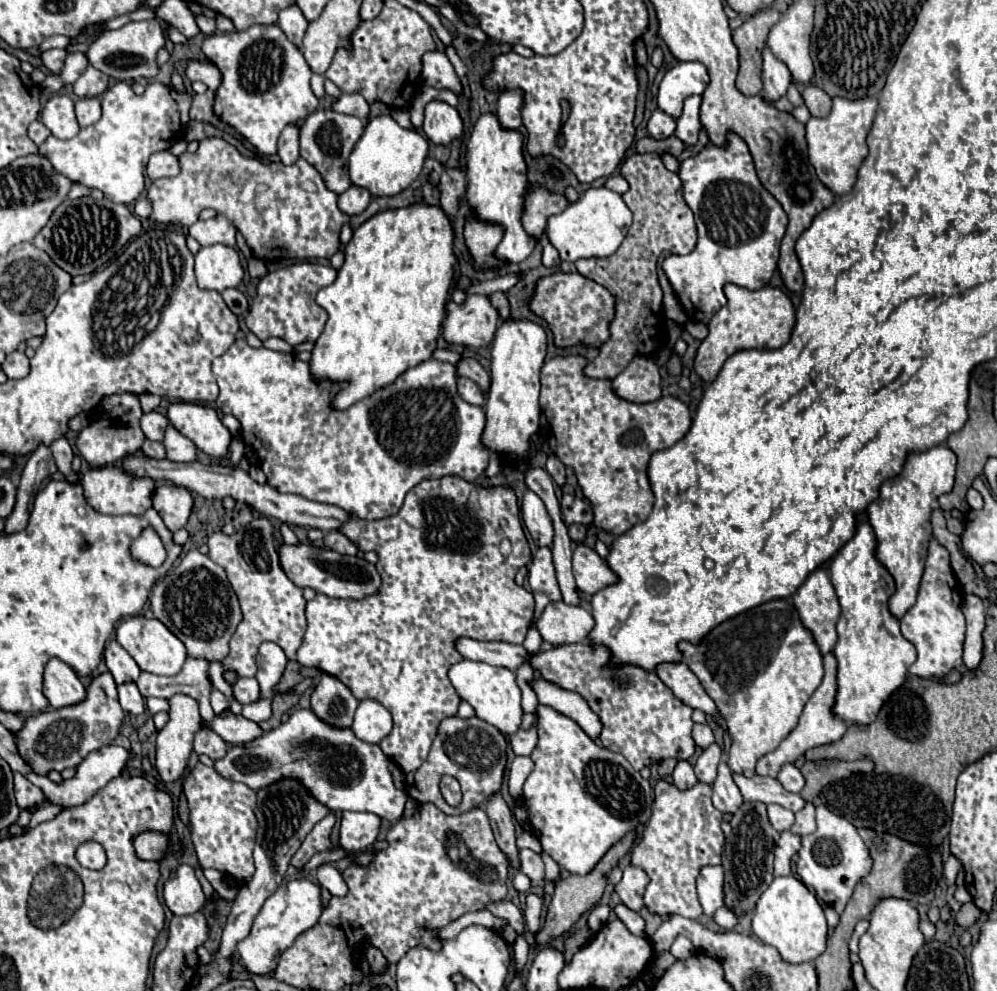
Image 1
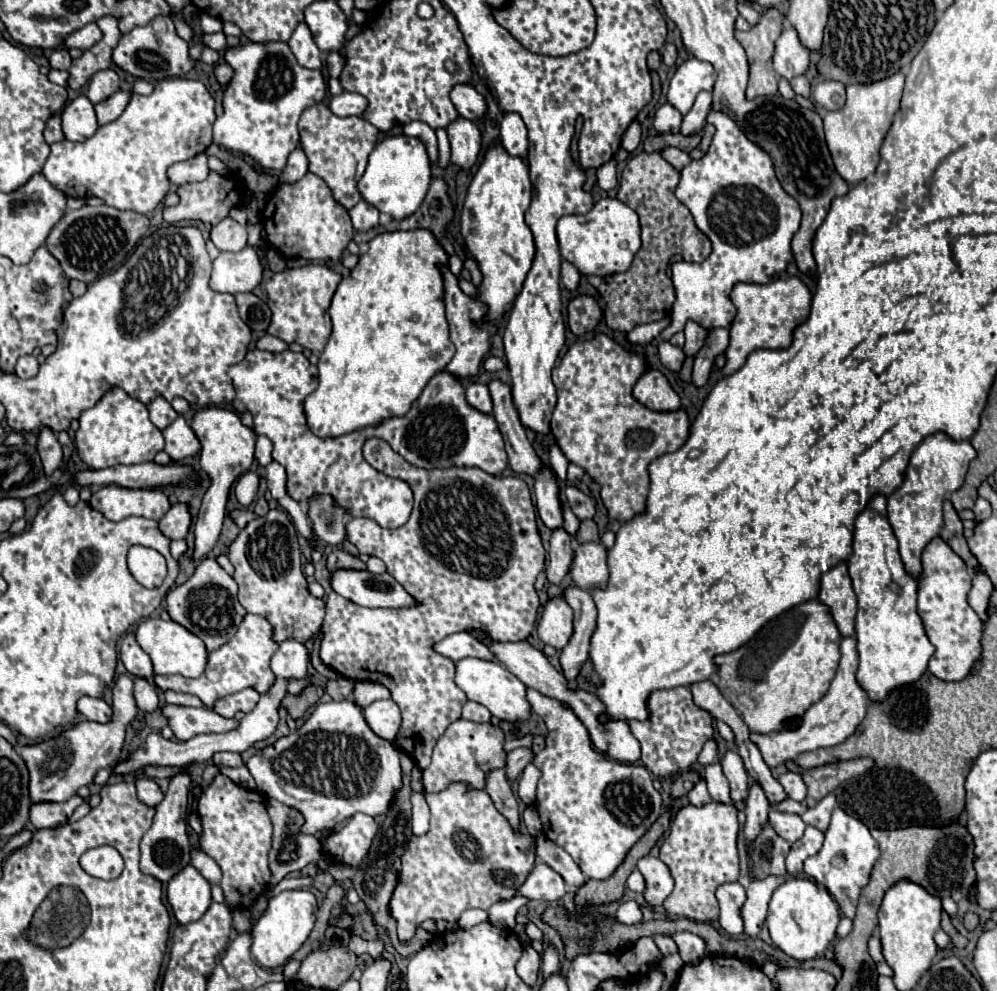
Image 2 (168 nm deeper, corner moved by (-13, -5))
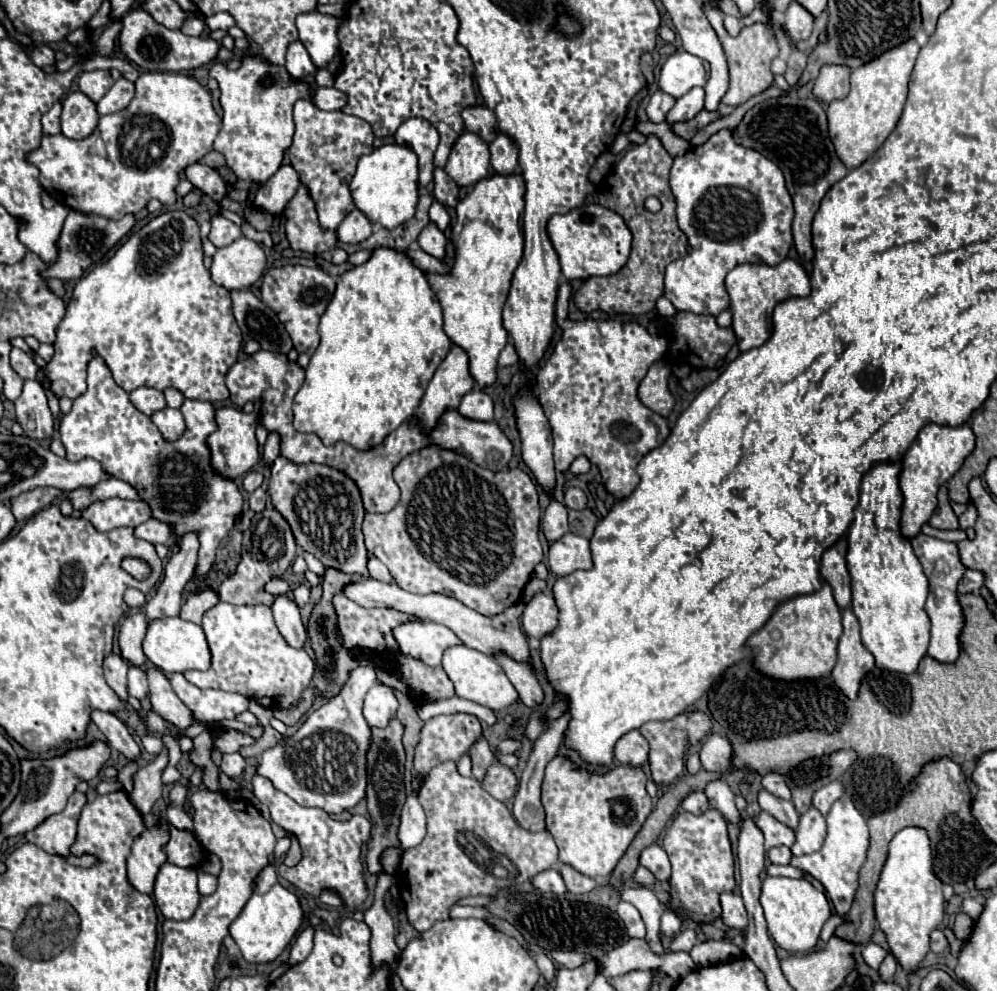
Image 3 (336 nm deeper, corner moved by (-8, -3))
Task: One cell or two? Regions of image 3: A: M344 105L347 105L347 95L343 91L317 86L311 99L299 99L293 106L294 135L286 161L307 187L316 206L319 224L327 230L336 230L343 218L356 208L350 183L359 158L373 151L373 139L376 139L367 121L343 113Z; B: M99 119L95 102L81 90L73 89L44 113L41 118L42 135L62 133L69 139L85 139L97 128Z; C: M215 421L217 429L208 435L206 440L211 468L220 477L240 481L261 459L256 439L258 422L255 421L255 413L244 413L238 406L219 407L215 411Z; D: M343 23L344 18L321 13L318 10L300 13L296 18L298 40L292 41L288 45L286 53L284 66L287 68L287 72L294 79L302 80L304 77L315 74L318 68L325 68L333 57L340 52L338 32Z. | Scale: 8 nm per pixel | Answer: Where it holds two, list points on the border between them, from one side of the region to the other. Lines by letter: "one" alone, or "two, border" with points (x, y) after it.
A: two, border (311, 98), (323, 110), (341, 110)
B: two, border (61, 101), (59, 116), (61, 132)
C: one
D: two, border (298, 39), (308, 54), (317, 68)

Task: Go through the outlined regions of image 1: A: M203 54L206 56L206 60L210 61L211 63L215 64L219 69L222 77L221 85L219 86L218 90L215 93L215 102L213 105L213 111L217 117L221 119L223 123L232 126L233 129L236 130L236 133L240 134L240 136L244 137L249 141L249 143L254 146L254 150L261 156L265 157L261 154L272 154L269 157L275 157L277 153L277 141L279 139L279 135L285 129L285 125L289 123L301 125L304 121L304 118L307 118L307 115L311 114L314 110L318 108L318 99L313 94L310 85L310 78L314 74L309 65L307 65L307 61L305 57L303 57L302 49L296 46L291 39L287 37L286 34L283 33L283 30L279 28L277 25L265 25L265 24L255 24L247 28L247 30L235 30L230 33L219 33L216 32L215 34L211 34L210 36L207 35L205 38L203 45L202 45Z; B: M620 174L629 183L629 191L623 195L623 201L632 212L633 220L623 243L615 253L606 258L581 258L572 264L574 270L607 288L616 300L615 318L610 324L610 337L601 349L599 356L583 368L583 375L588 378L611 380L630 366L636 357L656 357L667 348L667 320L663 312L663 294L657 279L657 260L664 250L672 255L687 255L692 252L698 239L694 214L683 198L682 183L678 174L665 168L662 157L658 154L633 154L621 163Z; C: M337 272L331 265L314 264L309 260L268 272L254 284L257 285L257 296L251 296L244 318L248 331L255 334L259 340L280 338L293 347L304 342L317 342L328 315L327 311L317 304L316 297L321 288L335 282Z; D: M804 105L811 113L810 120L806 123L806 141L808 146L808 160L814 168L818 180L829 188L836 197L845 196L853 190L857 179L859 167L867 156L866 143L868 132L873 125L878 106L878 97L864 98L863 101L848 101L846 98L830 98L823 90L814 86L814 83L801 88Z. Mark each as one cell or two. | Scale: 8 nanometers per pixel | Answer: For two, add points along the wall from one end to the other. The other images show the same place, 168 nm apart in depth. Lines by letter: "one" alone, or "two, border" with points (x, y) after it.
A: one
B: one
C: one
D: two, border (832, 98), (831, 107), (826, 116), (812, 117)

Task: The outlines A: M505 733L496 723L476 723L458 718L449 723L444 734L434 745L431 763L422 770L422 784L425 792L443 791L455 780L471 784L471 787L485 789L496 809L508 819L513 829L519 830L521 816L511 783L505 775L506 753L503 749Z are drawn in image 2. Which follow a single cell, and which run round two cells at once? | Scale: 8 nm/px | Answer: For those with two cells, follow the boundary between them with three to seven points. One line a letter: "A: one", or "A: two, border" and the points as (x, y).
A: two, border (502, 768), (493, 767), (484, 776), (485, 788)

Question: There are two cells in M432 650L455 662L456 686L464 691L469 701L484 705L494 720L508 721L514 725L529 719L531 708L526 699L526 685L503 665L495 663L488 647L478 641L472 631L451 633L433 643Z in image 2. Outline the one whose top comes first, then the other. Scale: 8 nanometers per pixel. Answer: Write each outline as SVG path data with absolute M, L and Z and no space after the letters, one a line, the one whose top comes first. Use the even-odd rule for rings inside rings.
M472 631L451 633L441 641L433 643L432 650L447 659L452 659L454 662L465 659L465 657L493 660L488 647L478 641Z
M465 657L465 659L456 661L455 683L459 689L464 691L469 701L484 705L496 721L508 721L514 725L529 719L531 715L530 703L526 699L526 685L503 665L495 663L494 660Z

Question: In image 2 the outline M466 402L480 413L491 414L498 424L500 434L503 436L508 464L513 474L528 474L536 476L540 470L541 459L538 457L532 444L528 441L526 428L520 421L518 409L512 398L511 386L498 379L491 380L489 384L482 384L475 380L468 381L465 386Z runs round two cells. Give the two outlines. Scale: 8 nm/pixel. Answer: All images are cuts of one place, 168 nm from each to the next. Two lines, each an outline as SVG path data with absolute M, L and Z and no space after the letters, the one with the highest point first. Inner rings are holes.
M494 379L487 387L493 403L491 415L503 436L509 467L513 474L536 476L542 464L541 459L528 441L526 428L520 421L512 398L511 386Z
M475 380L468 381L465 386L466 402L480 413L492 414L493 403L487 384Z

